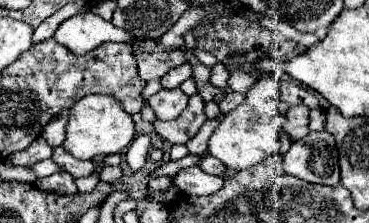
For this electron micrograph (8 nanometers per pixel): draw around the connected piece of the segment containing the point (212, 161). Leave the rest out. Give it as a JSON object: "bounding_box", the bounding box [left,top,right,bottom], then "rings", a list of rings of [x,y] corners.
{"bounding_box":[200,156,224,176],"rings":[[[204,156],[204,160],[202,160],[200,166],[202,166],[204,172],[208,172],[208,174],[218,174],[218,176],[222,176],[222,172],[224,172],[224,166],[220,166],[214,156]]]}

